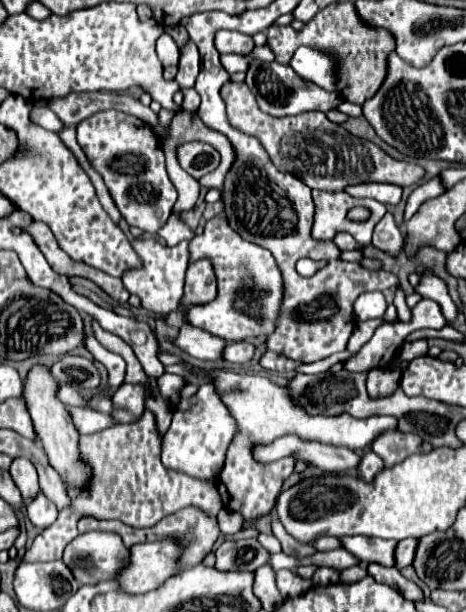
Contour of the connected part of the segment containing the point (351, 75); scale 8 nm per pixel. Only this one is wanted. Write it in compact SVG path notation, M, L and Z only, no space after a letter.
M341 21L341 25L304 25L302 30L295 30L290 25L273 24L267 31L267 44L277 55L279 63L287 63L291 55L301 45L323 47L323 51L339 51L343 55L343 79L339 79L339 93L347 101L357 101L359 105L365 99L371 99L387 77L387 55L395 49L395 41L387 31L371 31L359 21Z

